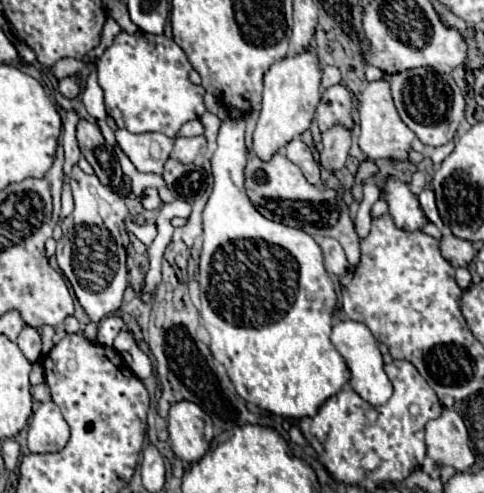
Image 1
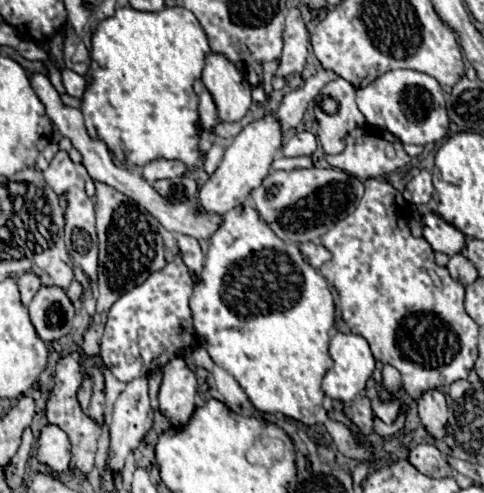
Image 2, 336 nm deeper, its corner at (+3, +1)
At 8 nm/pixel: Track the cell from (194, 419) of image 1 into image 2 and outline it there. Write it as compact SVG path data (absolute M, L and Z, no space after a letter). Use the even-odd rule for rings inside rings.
M182 358L170 360L162 368L162 384L158 392L160 412L172 424L186 424L196 408L196 376Z

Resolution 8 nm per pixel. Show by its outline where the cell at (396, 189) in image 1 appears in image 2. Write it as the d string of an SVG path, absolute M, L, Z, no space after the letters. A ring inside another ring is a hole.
M426 214L422 218L422 232L428 244L436 252L444 252L448 256L454 256L456 252L462 252L466 236L456 230L452 224L442 220L438 214Z

